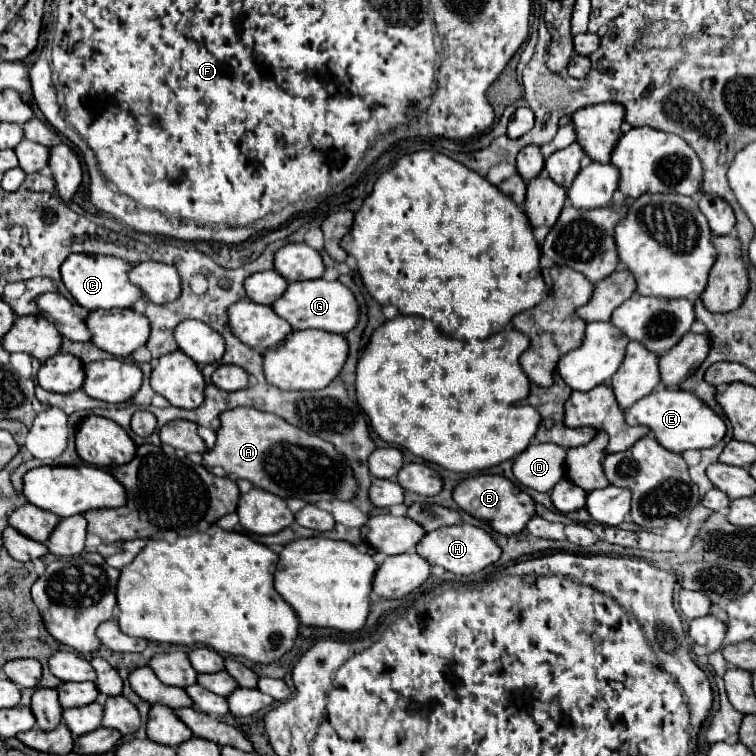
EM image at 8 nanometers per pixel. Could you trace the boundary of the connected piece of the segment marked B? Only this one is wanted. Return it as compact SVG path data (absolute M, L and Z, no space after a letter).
M479 474L479 476L465 478L453 490L453 500L461 510L465 510L477 520L487 522L497 534L503 534L503 536L519 534L535 514L535 502L529 498L529 494L525 494L519 486L509 482L507 478L495 476L495 474Z

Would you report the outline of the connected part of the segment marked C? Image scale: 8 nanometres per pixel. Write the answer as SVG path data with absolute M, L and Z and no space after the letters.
M71 254L61 264L61 280L65 288L71 292L75 302L83 306L85 310L97 310L97 308L129 308L135 300L143 296L143 292L129 282L127 272L131 270L131 264L121 258L111 256L89 256L89 254Z

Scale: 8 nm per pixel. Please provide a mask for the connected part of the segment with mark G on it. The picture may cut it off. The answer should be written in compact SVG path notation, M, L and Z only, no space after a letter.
M323 278L317 280L303 280L303 282L289 282L287 290L277 298L271 306L277 316L287 320L293 330L305 330L305 328L319 328L325 332L335 334L347 334L359 318L359 306L355 302L353 292L343 286L339 280L327 282Z

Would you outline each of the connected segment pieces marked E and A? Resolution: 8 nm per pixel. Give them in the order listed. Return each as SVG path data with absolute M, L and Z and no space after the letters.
M657 388L649 396L635 402L625 410L625 422L629 426L643 424L651 430L653 438L667 450L681 454L685 450L703 450L715 446L725 436L725 422L705 406L697 396L677 388Z
M233 408L223 412L219 420L221 426L217 430L217 442L203 454L205 468L221 466L227 476L233 474L235 480L245 478L257 488L281 498L295 496L305 502L353 498L357 490L353 470L329 442L291 426L275 414L259 412L255 408Z

